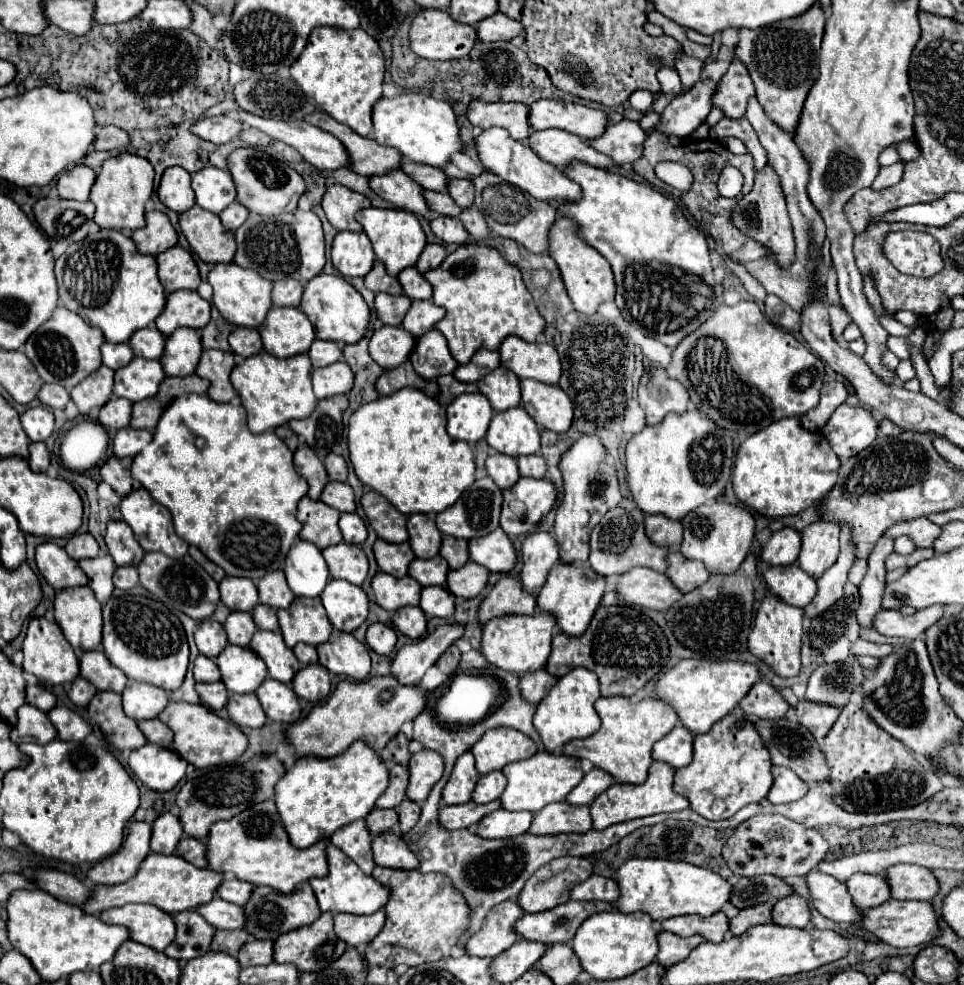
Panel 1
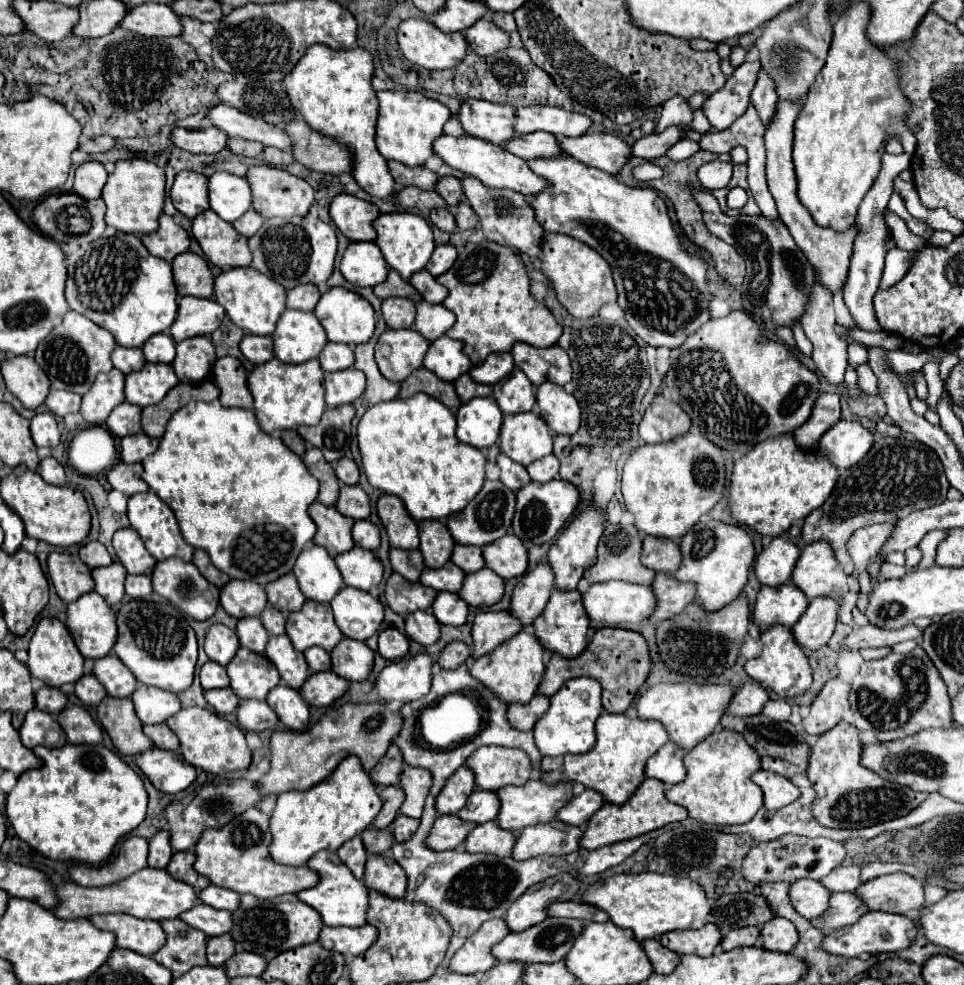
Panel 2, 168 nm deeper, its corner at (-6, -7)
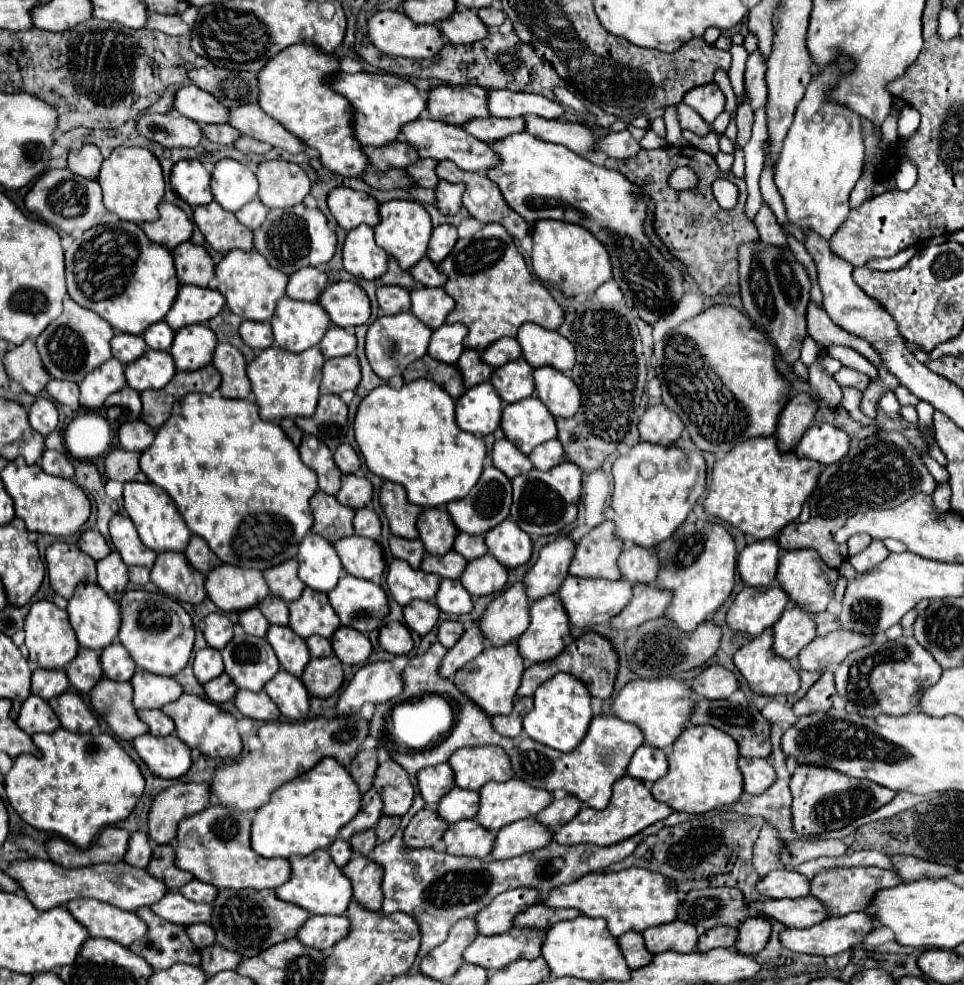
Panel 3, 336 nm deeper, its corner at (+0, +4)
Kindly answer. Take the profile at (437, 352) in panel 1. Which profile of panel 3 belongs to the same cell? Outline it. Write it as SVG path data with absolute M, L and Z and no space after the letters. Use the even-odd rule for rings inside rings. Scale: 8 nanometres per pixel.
M461 323L455 325L441 325L439 329L433 331L431 343L429 343L429 355L435 361L455 365L459 355L463 353L463 339L467 335L467 327Z

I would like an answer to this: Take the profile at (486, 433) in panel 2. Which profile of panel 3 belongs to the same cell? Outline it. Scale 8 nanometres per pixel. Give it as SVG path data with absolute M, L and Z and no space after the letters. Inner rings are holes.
M479 383L467 389L455 403L457 425L473 435L489 435L499 427L503 401L491 383Z

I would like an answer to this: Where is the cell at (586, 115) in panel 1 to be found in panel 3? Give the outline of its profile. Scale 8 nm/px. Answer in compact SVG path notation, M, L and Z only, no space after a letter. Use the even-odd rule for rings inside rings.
M507 89L489 93L489 111L493 117L523 117L531 113L543 119L559 119L565 113L557 101L531 93L513 93Z

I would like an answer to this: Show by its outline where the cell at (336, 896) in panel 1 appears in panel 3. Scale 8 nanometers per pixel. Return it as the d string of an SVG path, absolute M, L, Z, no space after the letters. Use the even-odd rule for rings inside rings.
M319 849L311 855L295 855L289 859L291 863L291 879L275 889L279 899L295 903L307 909L311 915L343 915L351 903L353 887L351 879L331 861L327 849Z

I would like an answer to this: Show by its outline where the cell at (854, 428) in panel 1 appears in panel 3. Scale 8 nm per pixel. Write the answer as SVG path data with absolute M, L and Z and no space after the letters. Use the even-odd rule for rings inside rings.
M817 423L805 431L795 455L815 459L821 465L831 465L847 455L849 443L851 439L843 429L837 429L829 423Z

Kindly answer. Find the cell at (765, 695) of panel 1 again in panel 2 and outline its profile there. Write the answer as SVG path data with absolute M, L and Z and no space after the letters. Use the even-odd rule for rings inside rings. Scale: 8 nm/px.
M747 682L735 690L727 712L731 712L733 716L759 714L765 702L767 702L767 692L757 682Z

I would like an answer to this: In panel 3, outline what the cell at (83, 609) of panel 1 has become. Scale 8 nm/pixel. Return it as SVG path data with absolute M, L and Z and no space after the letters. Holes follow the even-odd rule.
M79 583L79 587L75 587L73 597L69 599L67 613L69 613L71 627L73 627L73 631L75 631L77 641L79 641L81 647L101 651L101 649L105 649L107 645L111 645L111 641L117 637L119 623L121 623L119 605L117 605L113 599L109 599L109 595L107 595L99 585Z

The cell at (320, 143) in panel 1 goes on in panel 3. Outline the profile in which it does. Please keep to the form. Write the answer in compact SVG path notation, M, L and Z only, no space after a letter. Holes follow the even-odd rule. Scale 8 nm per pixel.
M187 85L177 91L175 109L197 123L229 123L229 109L223 107L209 91Z

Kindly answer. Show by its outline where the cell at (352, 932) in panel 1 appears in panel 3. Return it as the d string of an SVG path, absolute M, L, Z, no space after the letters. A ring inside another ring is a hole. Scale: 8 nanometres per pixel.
M311 915L305 925L299 929L297 939L315 949L331 949L339 939L345 939L351 931L351 923L347 915L331 917L331 915Z

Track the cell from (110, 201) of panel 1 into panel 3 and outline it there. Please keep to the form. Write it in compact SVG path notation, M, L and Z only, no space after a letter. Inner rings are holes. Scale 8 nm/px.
M117 147L103 161L99 173L99 185L103 189L103 205L107 211L115 213L123 221L155 221L159 217L157 205L163 199L165 181L159 161L151 155L151 151L143 147Z

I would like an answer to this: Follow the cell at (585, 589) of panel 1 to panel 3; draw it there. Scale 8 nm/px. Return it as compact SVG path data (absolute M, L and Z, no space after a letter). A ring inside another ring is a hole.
M547 595L531 603L531 623L517 639L519 651L527 663L549 661L565 649L565 637L571 623L557 595Z

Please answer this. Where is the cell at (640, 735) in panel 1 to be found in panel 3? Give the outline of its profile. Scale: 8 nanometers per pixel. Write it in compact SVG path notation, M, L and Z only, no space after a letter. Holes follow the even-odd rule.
M597 715L589 725L583 743L579 743L579 747L573 749L571 753L549 749L525 737L519 741L517 753L511 755L511 765L515 777L525 779L533 787L547 789L547 791L565 789L567 793L579 797L583 805L603 809L611 801L611 785L627 773L627 765L639 745L643 745L643 731L639 731L639 727L615 715L611 717Z

